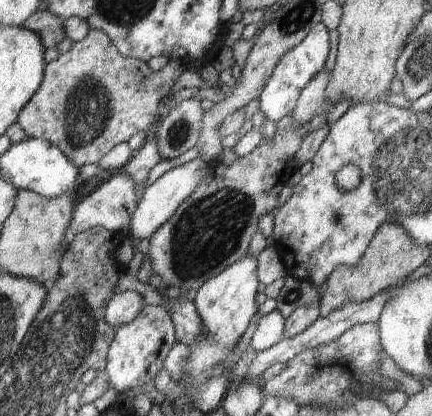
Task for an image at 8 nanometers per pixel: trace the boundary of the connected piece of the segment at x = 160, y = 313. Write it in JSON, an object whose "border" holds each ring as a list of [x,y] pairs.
{"border":[[[146,305],[135,316],[135,320],[115,327],[115,336],[111,341],[107,355],[105,374],[111,386],[120,392],[133,390],[137,386],[152,383],[159,370],[164,367],[164,360],[175,344],[176,334],[171,316],[161,305]]]}

